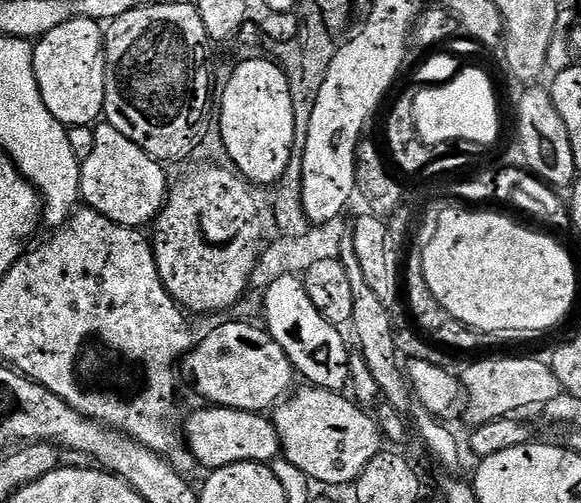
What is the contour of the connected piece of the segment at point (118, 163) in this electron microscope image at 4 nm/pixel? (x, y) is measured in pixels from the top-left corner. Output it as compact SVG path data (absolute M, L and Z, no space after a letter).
M100 122L94 128L94 133L93 153L89 153L89 157L82 160L79 172L79 193L82 202L97 213L109 217L109 221L126 227L139 229L144 226L142 223L150 224L163 210L163 204L167 202L169 194L169 182L167 183L167 175L163 172L164 164L142 151L133 141L129 141L125 133L117 133L117 129L113 129L109 122Z

